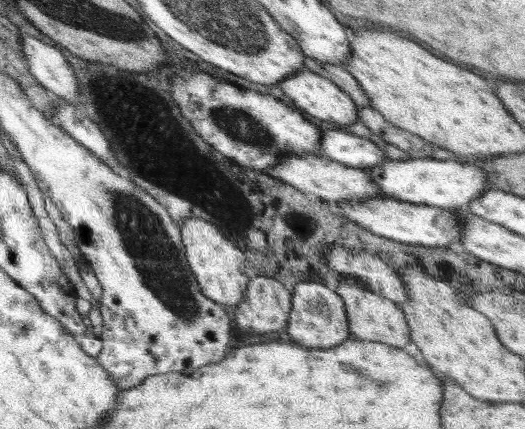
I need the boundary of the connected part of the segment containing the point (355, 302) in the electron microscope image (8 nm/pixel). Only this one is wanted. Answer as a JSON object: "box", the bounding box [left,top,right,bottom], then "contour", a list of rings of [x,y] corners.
{"box":[336,277,410,349],"contour":[[[341,277],[336,293],[343,299],[348,318],[348,328],[357,339],[379,341],[403,349],[410,342],[410,328],[404,312],[392,300],[366,288],[354,279]]]}

